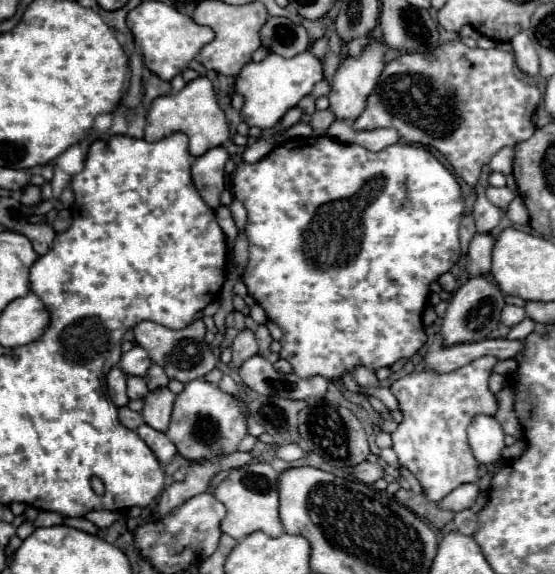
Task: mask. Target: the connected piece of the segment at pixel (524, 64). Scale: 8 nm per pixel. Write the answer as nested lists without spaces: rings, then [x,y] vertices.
[[[527,33],[515,35],[515,37],[511,39],[511,45],[513,45],[513,51],[515,51],[517,67],[519,67],[525,75],[535,77],[535,75],[539,73],[539,55],[537,55],[537,51],[533,49]]]

